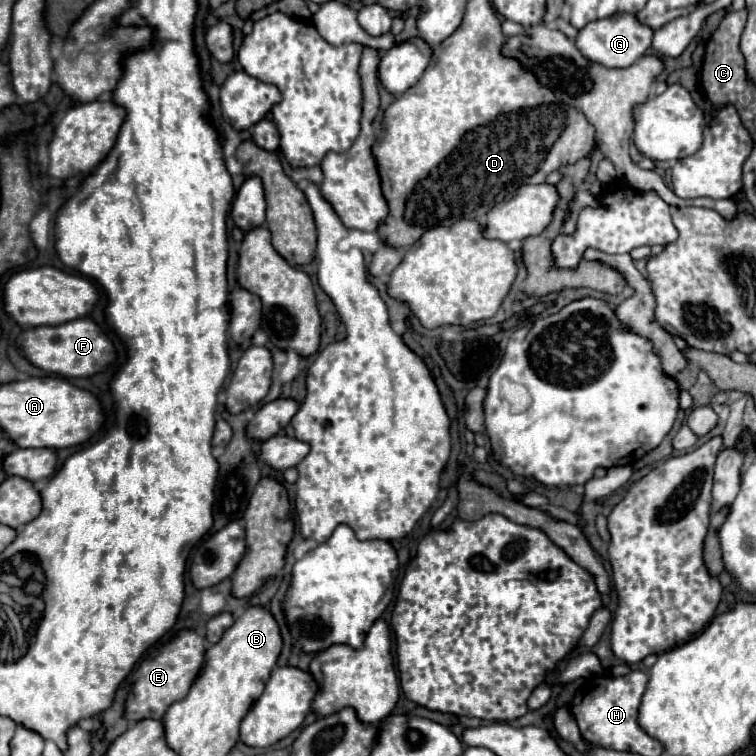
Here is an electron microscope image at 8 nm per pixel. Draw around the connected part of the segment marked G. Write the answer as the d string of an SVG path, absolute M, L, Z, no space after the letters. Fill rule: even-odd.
M633 13L611 15L609 19L597 19L597 21L585 25L575 39L575 45L589 61L597 61L605 67L633 65L639 57L645 55L645 51L651 47L651 43L653 43L653 29L645 27Z

